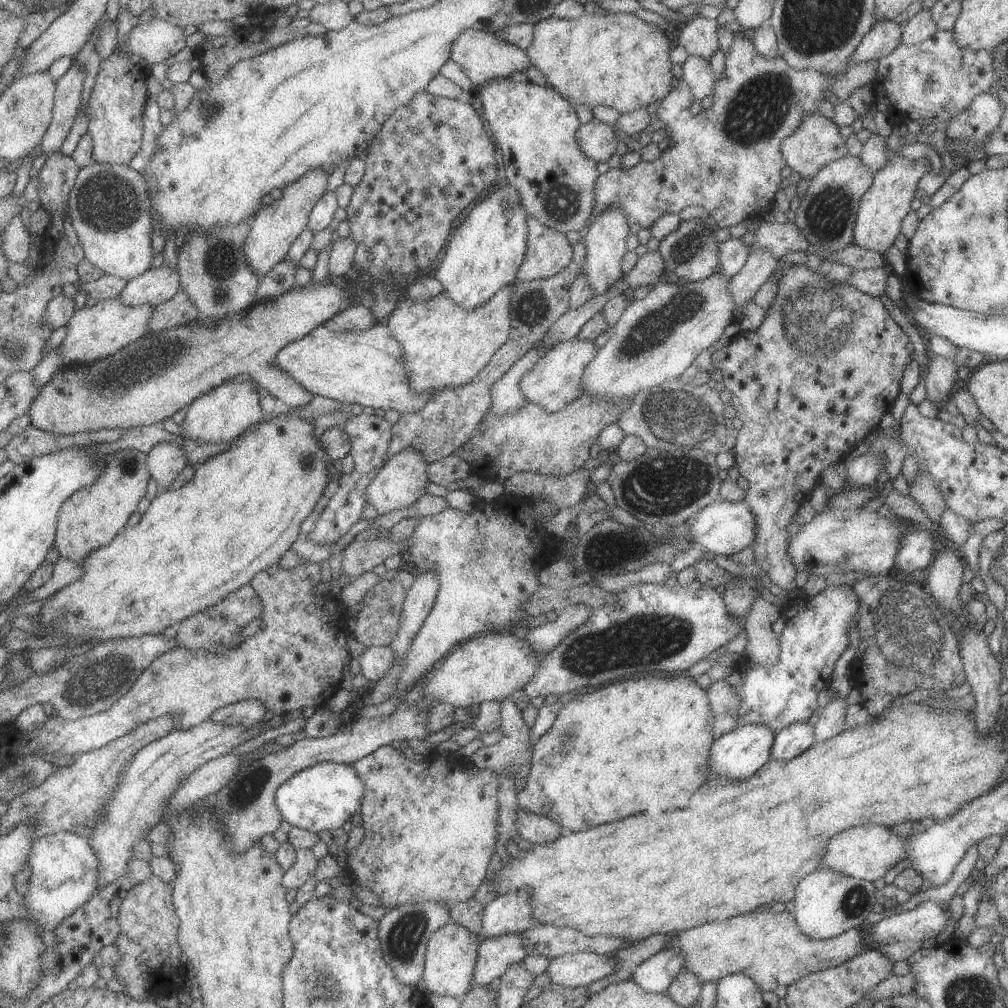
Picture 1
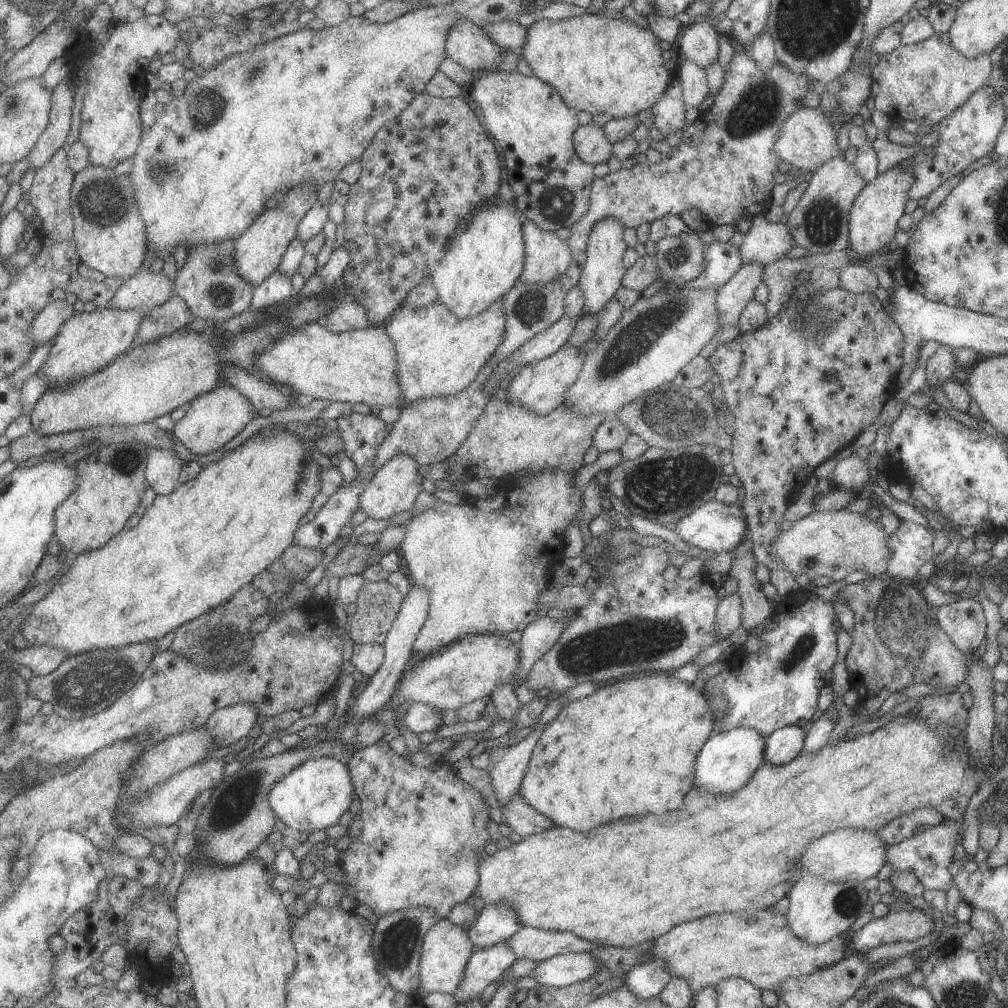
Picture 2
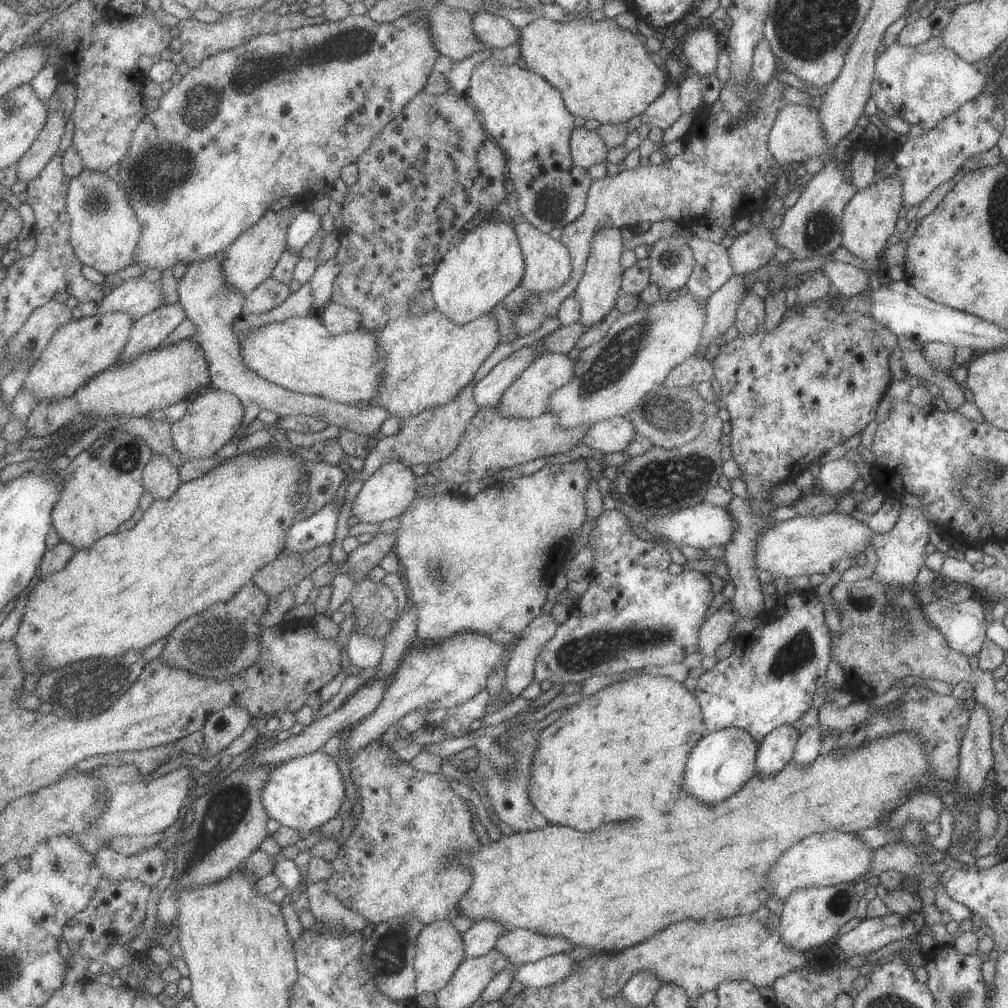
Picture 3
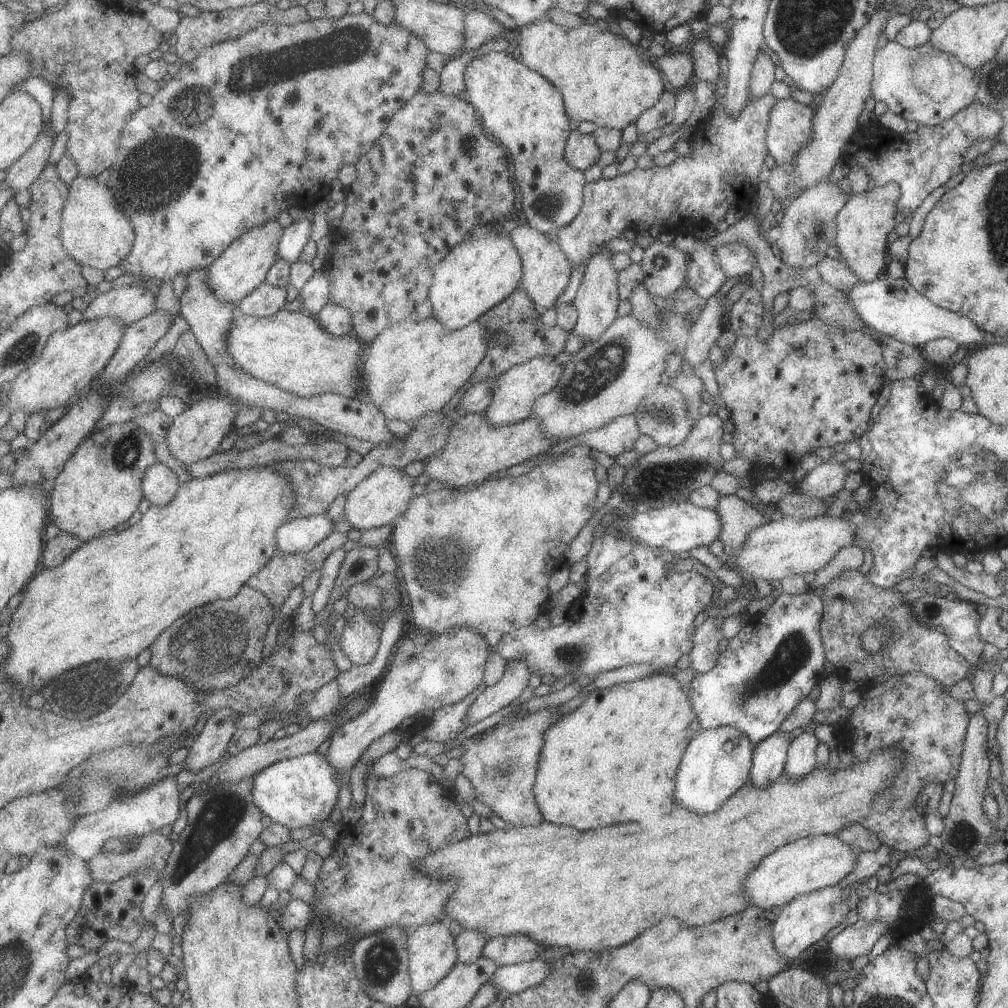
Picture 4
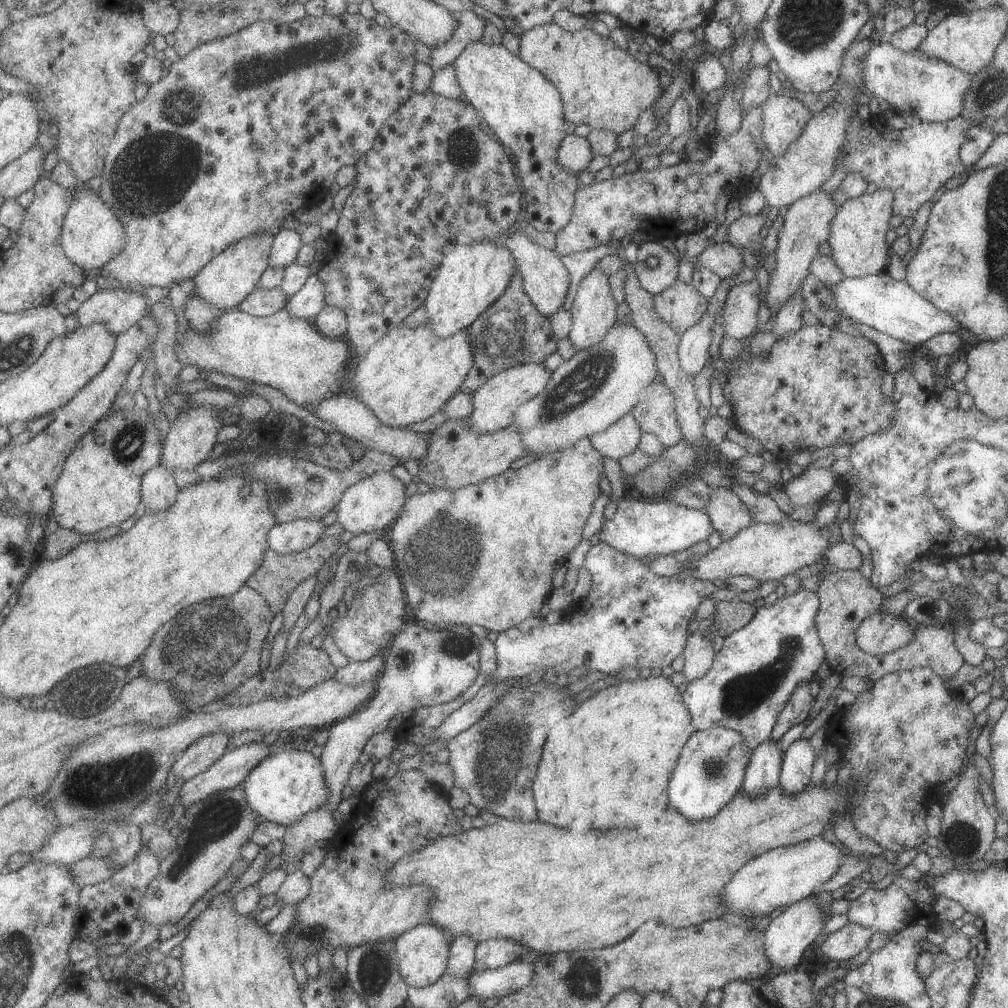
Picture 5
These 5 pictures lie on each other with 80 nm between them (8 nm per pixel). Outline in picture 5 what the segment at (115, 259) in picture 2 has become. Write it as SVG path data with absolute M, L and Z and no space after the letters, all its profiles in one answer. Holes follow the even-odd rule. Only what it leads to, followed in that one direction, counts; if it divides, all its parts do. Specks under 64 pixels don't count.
M83 188L72 192L74 201L64 218L61 229L61 246L70 262L82 270L102 269L102 266L120 254L126 246L126 234L120 220L104 204L98 192Z

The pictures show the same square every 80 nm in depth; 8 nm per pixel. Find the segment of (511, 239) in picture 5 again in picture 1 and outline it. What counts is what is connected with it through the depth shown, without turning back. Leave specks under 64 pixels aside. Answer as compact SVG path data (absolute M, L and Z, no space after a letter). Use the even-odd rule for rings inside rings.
M527 218L528 246L517 278L524 281L544 280L558 274L573 259L573 246L565 233L543 225L537 218Z

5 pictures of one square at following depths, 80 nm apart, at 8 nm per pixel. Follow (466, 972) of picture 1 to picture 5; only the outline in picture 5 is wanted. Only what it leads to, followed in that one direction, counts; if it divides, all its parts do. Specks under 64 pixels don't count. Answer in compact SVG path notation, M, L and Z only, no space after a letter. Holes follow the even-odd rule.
M431 923L416 926L413 930L400 934L394 943L396 952L396 964L398 972L402 976L408 988L425 988L437 982L448 968L448 956L450 956L451 945L448 944L448 935Z

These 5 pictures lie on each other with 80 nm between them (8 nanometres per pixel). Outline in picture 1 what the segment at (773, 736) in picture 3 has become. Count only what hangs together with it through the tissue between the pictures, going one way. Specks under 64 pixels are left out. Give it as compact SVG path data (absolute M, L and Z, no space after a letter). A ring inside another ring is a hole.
M808 721L792 723L775 734L771 758L789 761L815 743L815 728Z

